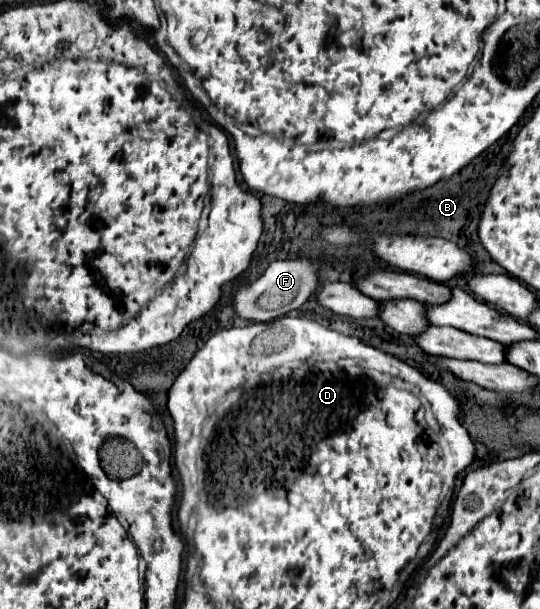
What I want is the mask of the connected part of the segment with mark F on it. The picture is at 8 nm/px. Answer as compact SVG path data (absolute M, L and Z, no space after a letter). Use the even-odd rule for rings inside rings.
M306 259L296 261L274 261L270 267L254 281L238 285L232 291L232 307L238 317L246 321L274 321L282 315L286 315L292 309L298 309L314 291L318 289L316 283L316 269Z

